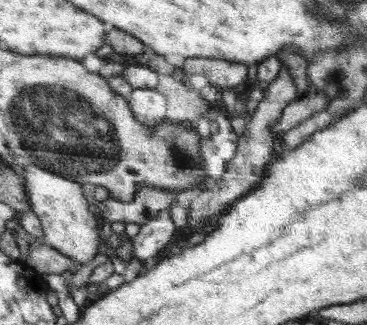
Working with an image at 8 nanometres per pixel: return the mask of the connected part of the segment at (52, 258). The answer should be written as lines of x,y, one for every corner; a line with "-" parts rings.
30,243
27,264
41,273
67,274
79,262
48,244

